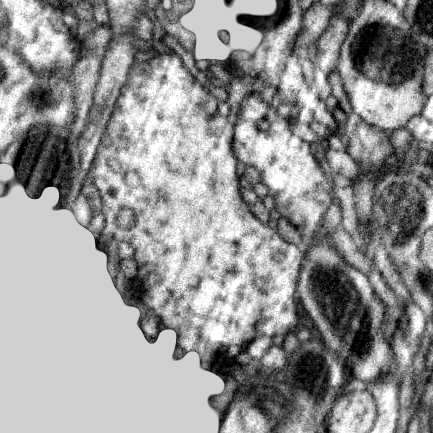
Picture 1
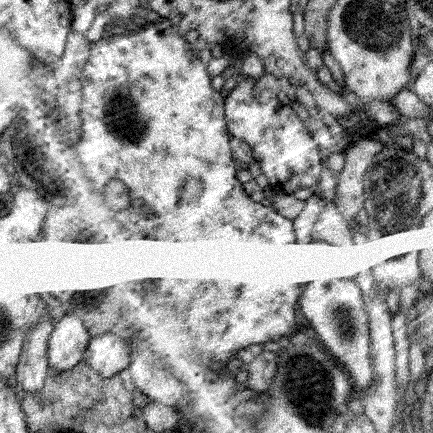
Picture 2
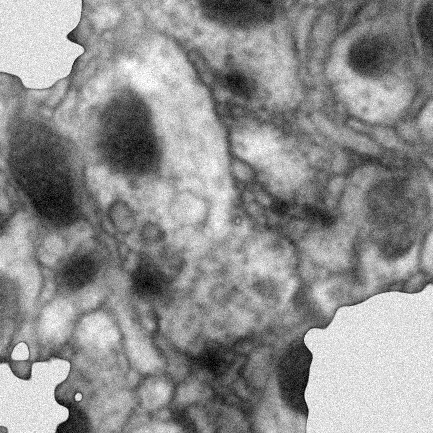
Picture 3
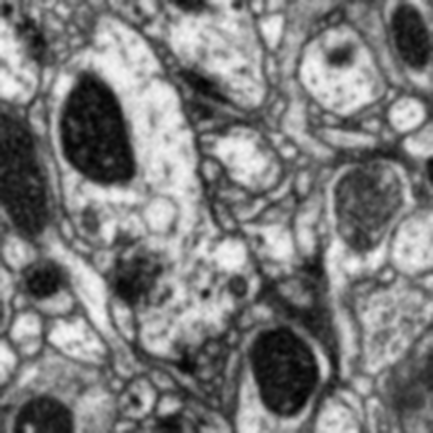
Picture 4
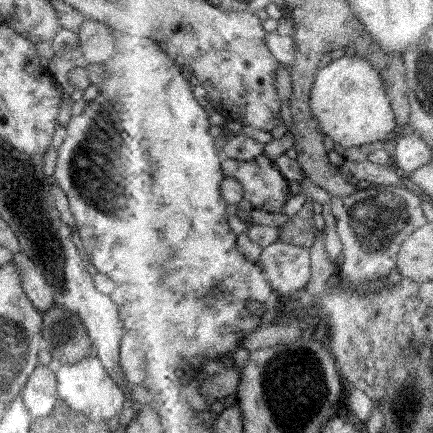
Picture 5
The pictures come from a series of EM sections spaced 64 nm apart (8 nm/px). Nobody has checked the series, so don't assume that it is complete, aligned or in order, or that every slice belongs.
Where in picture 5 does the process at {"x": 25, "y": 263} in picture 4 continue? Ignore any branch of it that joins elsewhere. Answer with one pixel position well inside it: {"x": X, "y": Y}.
{"x": 32, "y": 281}

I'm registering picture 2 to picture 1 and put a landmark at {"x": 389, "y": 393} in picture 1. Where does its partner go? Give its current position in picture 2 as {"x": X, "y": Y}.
{"x": 389, "y": 420}

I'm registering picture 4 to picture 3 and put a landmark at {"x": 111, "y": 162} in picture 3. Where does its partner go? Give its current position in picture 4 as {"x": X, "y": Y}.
{"x": 86, "y": 165}

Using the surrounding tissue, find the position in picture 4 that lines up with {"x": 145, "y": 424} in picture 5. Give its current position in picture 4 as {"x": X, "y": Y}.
{"x": 140, "y": 384}

